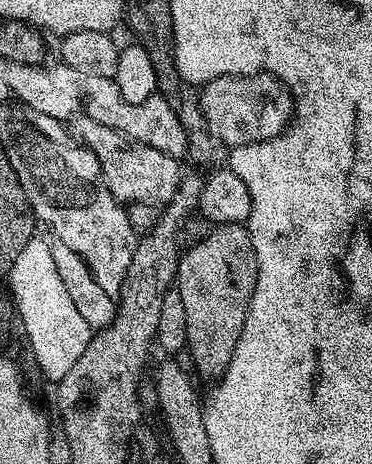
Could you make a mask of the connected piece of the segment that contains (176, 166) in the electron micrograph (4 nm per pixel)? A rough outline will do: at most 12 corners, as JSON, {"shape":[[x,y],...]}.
{"shape":[[70,118],[75,141],[99,160],[122,204],[164,207],[182,163],[90,120]]}

